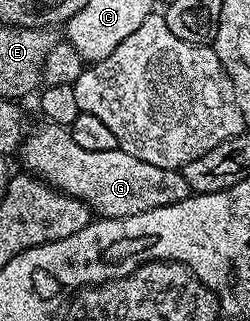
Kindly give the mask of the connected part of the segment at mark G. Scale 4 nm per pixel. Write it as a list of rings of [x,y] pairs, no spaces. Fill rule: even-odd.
[[[49,123],[28,132],[19,148],[21,163],[28,174],[44,179],[50,187],[62,191],[64,195],[75,197],[89,206],[94,216],[103,219],[122,219],[138,215],[151,209],[170,207],[188,199],[191,192],[187,181],[178,169],[163,169],[159,165],[147,165],[131,153],[108,151],[91,153],[79,149],[69,128],[57,123]]]

